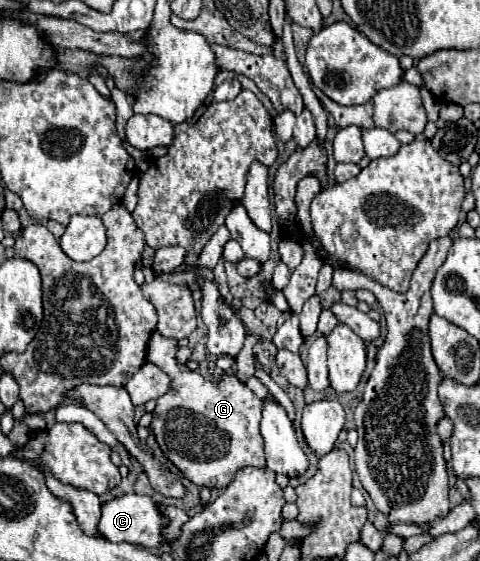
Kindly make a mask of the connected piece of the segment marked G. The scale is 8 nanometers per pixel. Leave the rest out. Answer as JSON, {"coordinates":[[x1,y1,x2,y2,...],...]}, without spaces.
{"coordinates":[[158,330,152,332,146,360,170,376,170,390,156,400,154,420,150,424,162,452,190,482,206,488,226,488,240,468,264,468,264,440,260,434,262,400,238,380,236,374,224,372,220,380,212,384,198,372,180,370,174,360,176,350,176,338,166,338,158,334]]}

